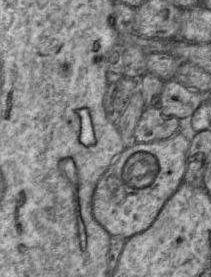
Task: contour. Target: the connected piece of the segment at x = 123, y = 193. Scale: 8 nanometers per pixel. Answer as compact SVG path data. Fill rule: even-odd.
M183 124L181 130L167 140L128 144L97 183L92 198L92 213L95 220L111 236L122 236L125 239L148 229L157 218L165 202L183 183L190 142L191 130Z

